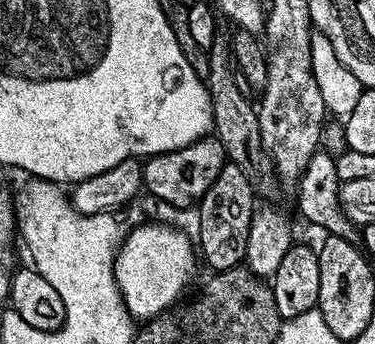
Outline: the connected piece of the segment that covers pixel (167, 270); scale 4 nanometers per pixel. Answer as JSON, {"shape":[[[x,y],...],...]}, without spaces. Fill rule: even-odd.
{"shape":[[[164,222],[152,223],[130,227],[113,259],[115,282],[130,316],[137,322],[153,320],[178,303],[186,295],[185,287],[197,268],[197,260],[199,264],[199,252],[190,233]]]}

